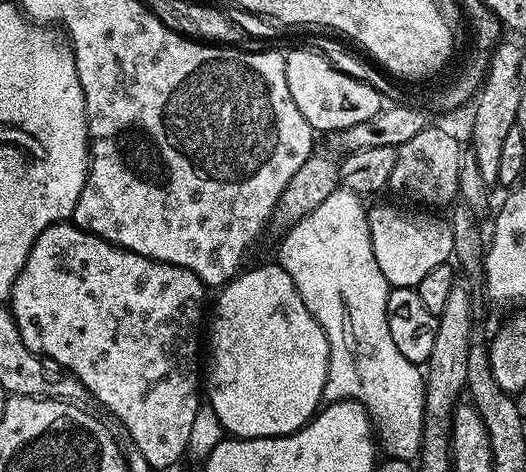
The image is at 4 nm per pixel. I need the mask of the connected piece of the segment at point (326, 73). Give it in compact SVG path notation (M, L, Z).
M313 47L293 49L285 53L287 87L295 107L303 111L303 119L318 134L335 135L340 129L355 127L355 123L367 123L383 108L383 98L375 87L337 70L324 54Z

